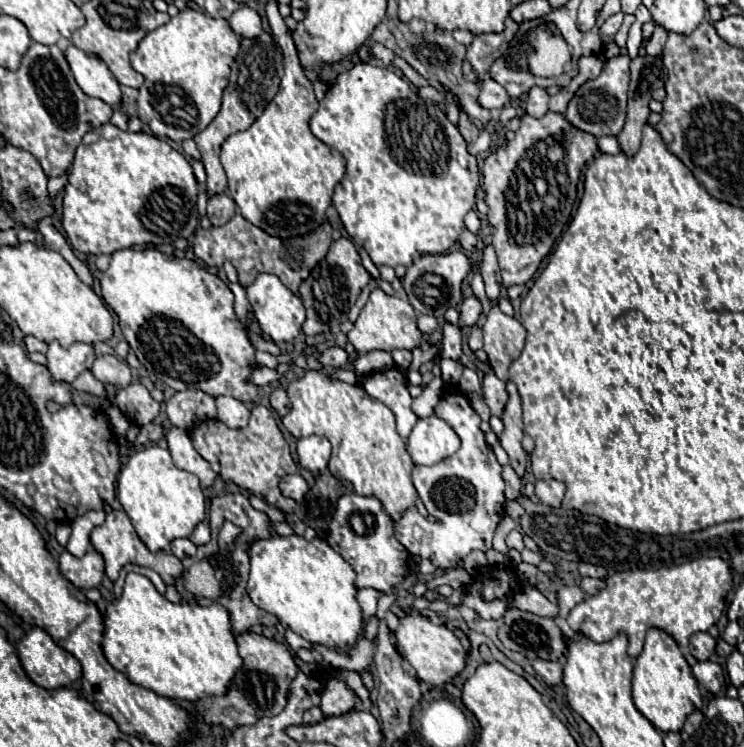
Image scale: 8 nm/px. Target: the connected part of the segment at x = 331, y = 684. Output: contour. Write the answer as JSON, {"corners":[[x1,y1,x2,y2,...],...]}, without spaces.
{"corners":[[334,671,334,677,328,679,324,693,322,693,322,713,324,715,342,715,348,713,354,707,354,693,344,685,342,679,338,679,338,671]]}

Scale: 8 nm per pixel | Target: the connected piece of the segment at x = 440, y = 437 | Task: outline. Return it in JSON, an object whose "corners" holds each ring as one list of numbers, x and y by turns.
{"corners":[[438,417,418,419,412,429,406,449,416,465,434,465,460,449,460,437]]}

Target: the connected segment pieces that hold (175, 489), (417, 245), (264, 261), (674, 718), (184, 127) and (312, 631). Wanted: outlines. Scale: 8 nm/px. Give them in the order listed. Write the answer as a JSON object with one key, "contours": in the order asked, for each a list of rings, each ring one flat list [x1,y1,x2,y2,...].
{"contours":[[[158,445,146,447,146,449,138,449,132,455,128,455,128,463,122,465,122,471,118,475,116,495,118,495,118,501,124,507,126,515,130,517,130,521,132,521,138,537,144,541,144,545,152,553,168,549,168,545,176,537,188,537,194,531,194,527,198,523,202,523,204,517,206,517,206,503,204,503,204,493,198,477,194,473,178,469,172,463,172,457,170,457,168,449,162,449]],[[356,63,352,69,340,73,324,93,310,119,310,131,322,143,338,149,346,159,346,175,336,185,332,203,348,237,368,251,376,267,408,267,414,253,446,253,458,241,464,229,464,215,474,209,480,177,476,157,468,153,464,137,448,121,446,113,422,101,400,75,372,63]],[[236,213,224,227,196,229,194,255,212,267,220,267,224,261,230,261,236,267,236,273,242,277,240,285,244,289,252,285,258,273,272,273,280,277,280,281,298,295,300,283,310,275,316,263,326,257,328,247,332,243,330,233,332,233,330,223,322,223,318,229,314,229,312,233,306,233,304,237,288,237,282,241,280,237,272,237,264,233,256,225,248,223,240,213]],[[652,627,646,633,646,643,642,653,634,659,634,679,632,697,636,709,660,731,680,731,688,713,702,709,702,695,698,681,692,675,688,661,684,659,678,643,662,629]],[[184,9,176,17,172,17,162,27,150,31,138,47,130,53,132,67,144,75,144,83,140,87,138,97,138,115,146,119,152,133,158,139,172,139,182,143,184,139,192,139,200,131,208,127,208,123,218,115,220,111,220,99,222,91,228,85,230,65,240,49,240,37,232,31,230,23,226,19,214,19,198,9]],[[272,535,270,539,260,539,250,545,250,577,248,595,256,607,276,615,280,623,288,625,294,633,304,637,308,643,326,645,330,651,352,649,362,633,362,609,356,601,356,573,354,569,336,553,324,539,306,541,300,535,282,537]]]}

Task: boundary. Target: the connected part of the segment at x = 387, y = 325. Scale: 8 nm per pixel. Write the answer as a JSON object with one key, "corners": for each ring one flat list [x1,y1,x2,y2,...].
{"corners":[[372,289,366,305,360,311,360,317,356,319,352,331,346,333,348,341,354,345,358,353,368,353,374,349,392,351,392,349,408,349,420,347,422,343,422,331,416,327,416,311,406,299,386,295,382,289]]}

